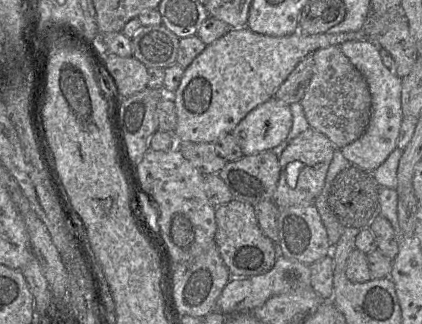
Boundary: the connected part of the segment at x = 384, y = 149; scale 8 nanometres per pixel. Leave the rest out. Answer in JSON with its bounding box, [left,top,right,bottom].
[340,40,404,171]

